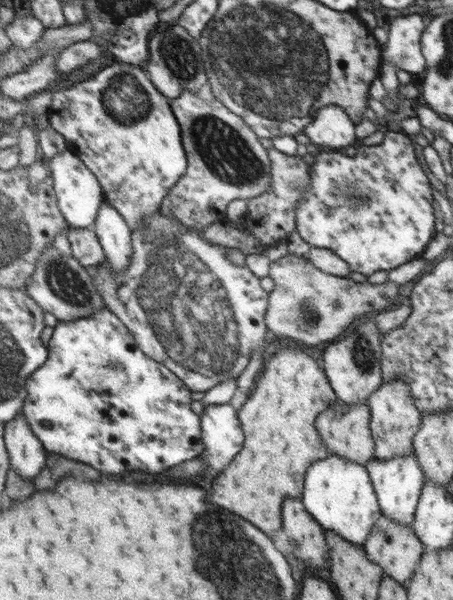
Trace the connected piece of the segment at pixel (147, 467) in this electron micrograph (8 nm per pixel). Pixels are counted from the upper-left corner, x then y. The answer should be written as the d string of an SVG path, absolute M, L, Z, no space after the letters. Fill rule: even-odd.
M105 307L103 310L97 310L95 314L90 315L86 318L79 318L73 321L63 321L58 320L56 326L54 327L53 334L48 342L48 350L49 357L48 361L44 363L43 366L40 367L31 377L28 379L28 398L25 400L23 414L26 415L26 418L29 420L33 431L37 434L37 437L44 443L46 450L51 453L59 453L61 455L65 455L71 459L77 459L77 461L83 461L83 463L89 463L89 465L93 465L95 469L99 469L99 471L105 471L105 473L115 473L115 475L123 475L123 473L119 473L119 465L123 463L123 465L127 465L127 469L131 471L131 469L139 469L141 471L149 471L149 473L161 473L165 472L167 469L171 469L171 467L175 467L175 465L181 465L183 461L189 461L189 459L195 459L195 457L200 457L202 453L205 451L205 442L202 438L202 416L199 417L193 409L191 409L191 403L193 403L193 392L183 383L183 380L178 377L174 371L171 371L164 363L159 363L156 359L153 359L152 356L148 356L136 342L134 335L130 331L130 329L120 320L120 316L116 314L116 312L111 311L109 308Z

